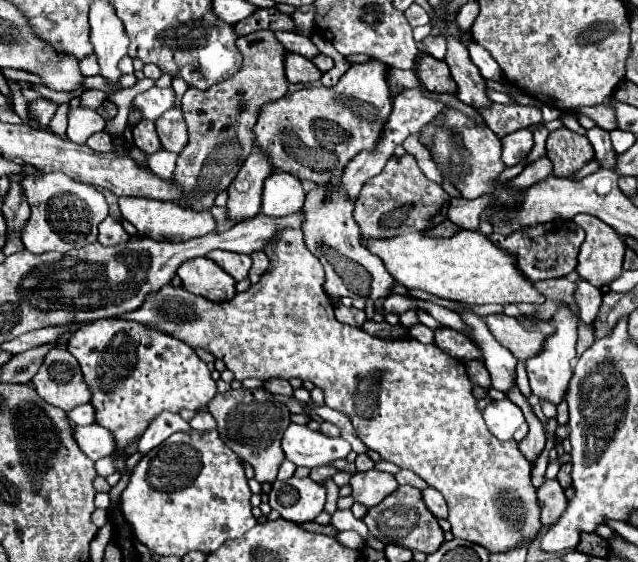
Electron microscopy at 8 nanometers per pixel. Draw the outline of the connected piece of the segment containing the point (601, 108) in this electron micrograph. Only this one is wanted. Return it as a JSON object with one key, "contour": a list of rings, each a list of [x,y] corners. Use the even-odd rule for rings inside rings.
{"contour":[[[598,104],[598,106],[592,106],[592,108],[586,108],[586,110],[576,110],[574,112],[576,116],[578,114],[586,114],[590,116],[598,126],[602,126],[604,130],[614,130],[618,128],[618,122],[616,122],[616,112],[610,104]]]}

